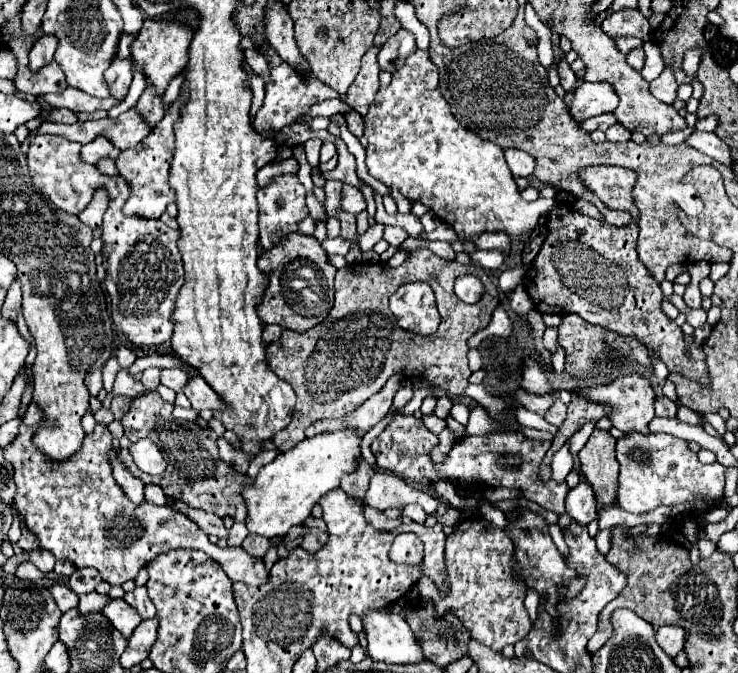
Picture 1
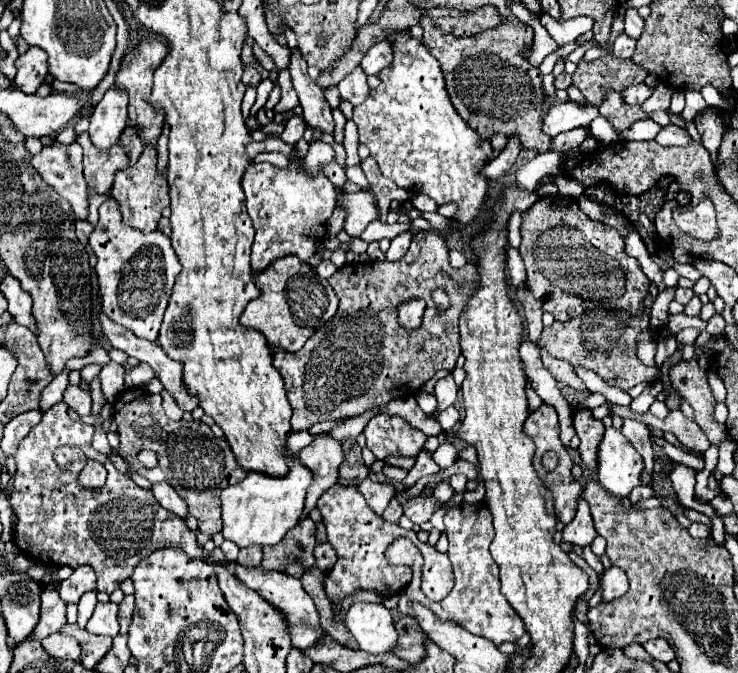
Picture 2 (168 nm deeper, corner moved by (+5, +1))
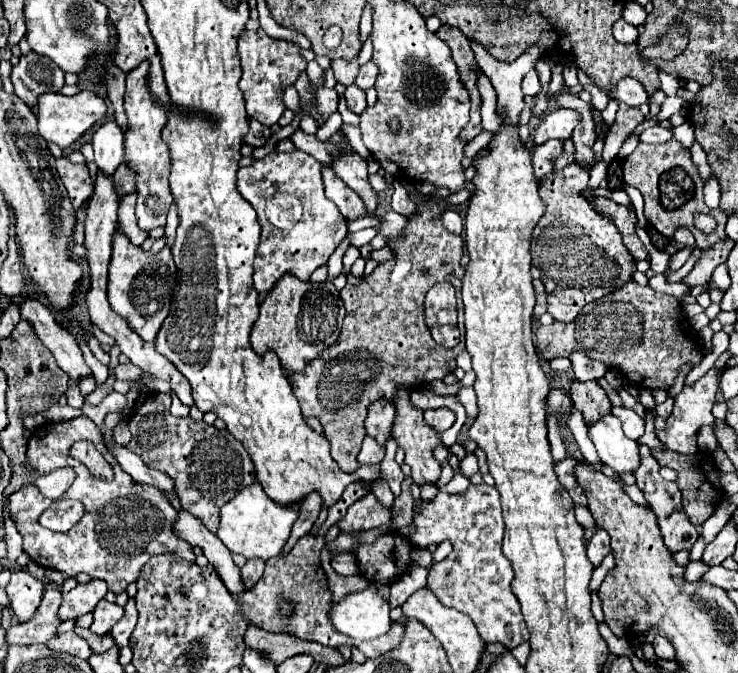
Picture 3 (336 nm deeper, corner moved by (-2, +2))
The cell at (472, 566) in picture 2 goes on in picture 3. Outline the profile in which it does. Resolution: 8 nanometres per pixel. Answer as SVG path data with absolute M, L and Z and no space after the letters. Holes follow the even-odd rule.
M487 484L469 486L465 494L439 492L433 502L417 502L419 510L413 514L417 534L411 538L411 544L425 548L427 544L439 544L445 538L453 544L453 550L445 560L431 564L427 588L433 588L443 606L467 614L485 642L501 642L509 650L527 642L529 632L519 602L511 592L513 568L501 552L503 516L497 488Z

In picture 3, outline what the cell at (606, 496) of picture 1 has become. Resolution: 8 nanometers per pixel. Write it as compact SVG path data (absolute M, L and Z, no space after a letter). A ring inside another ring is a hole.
M573 382L571 384L571 400L575 408L583 414L587 426L595 424L599 418L611 412L611 402L603 388L597 382Z

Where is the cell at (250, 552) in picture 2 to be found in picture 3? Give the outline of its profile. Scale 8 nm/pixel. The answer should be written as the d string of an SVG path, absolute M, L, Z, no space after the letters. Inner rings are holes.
M249 558L249 560L245 562L245 566L241 568L241 576L243 576L243 582L245 582L247 588L251 588L251 586L261 578L263 566L265 566L265 562L259 560L259 558Z

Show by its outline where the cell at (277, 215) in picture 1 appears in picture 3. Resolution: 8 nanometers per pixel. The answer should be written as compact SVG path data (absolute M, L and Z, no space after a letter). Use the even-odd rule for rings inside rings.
M299 150L291 154L271 152L255 164L239 168L237 178L241 196L251 202L261 224L261 244L253 272L255 290L261 296L267 294L285 272L307 280L317 266L327 264L347 234L347 220L323 192L321 162Z

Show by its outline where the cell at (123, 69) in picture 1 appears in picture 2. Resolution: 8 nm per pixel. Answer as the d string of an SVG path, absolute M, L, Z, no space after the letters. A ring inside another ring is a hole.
M118 87L108 89L102 101L96 105L90 117L88 135L98 151L108 151L120 139L128 121L126 105L128 95Z

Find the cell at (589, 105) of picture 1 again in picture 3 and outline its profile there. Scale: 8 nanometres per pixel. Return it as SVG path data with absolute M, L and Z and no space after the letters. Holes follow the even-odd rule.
M559 108L555 112L549 112L539 128L533 132L533 142L543 144L551 138L571 138L573 128L579 124L579 112L569 110L569 108Z

